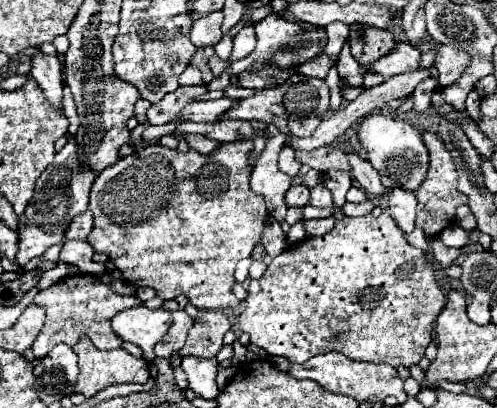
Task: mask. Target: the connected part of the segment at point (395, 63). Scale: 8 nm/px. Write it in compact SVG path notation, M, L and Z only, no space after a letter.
M396 44L396 48L390 52L390 56L386 54L376 64L372 64L372 72L388 78L388 76L412 72L418 68L418 64L420 64L420 50L418 48L414 48L410 44Z

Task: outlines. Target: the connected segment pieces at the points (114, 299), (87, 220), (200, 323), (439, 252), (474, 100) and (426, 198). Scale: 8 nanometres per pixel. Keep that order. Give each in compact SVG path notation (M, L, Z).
M92 274L66 276L60 282L56 282L54 286L40 290L34 300L36 300L36 304L42 304L46 308L44 328L42 328L40 336L36 338L36 342L32 344L32 352L36 358L46 356L60 342L74 346L82 336L88 336L98 350L120 348L122 340L120 340L120 336L116 336L112 332L110 320L116 312L142 304L136 296L120 296L120 294L112 292L108 284L104 284L102 280L98 280Z
M90 210L84 212L84 214L80 214L80 216L76 216L76 218L72 220L68 232L66 232L66 238L68 238L68 240L70 240L70 238L86 240L88 234L90 234L90 230L92 230L92 224L94 224L94 218L92 218L92 212L90 212Z
M200 310L194 318L194 326L188 332L188 340L180 350L182 356L200 356L214 358L222 348L224 334L232 328L230 318L224 312Z
M436 240L432 242L432 252L434 252L436 262L438 262L442 268L452 266L452 264L454 264L454 260L462 254L462 250L458 250L458 248L448 248L448 246L444 246L444 244L436 242Z
M472 90L472 94L468 96L468 100L466 100L466 110L468 110L468 114L472 116L472 120L476 120L478 122L478 118L480 118L480 110L478 110L478 106L480 106L480 94L476 92L476 90Z
M426 132L422 136L424 144L428 146L428 152L430 152L430 170L428 170L428 176L424 180L424 184L418 188L416 192L416 198L418 198L418 212L416 212L416 226L422 228L426 232L428 238L434 238L442 228L446 228L448 224L454 224L456 222L456 208L462 206L462 204L468 204L466 196L456 188L458 184L458 176L456 176L456 164L450 156L450 152L444 148L442 140L432 134L432 132Z

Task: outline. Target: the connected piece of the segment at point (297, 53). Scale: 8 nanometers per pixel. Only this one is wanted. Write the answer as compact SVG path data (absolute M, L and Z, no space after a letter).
M272 12L272 14L268 14L266 18L262 18L260 22L256 22L256 24L254 24L254 30L256 30L256 38L258 38L256 50L254 50L250 56L246 56L246 58L242 58L242 60L238 60L238 62L234 62L234 64L230 66L230 74L232 74L232 76L240 74L242 70L246 70L246 68L248 68L252 62L256 62L256 60L272 60L272 62L274 62L276 66L280 66L280 68L286 68L286 66L290 66L290 64L294 64L294 62L312 60L318 52L324 50L324 44L326 44L326 32L324 32L324 28L304 30L304 28L300 28L300 24L296 24L296 22L280 20L280 16L276 16L276 12Z

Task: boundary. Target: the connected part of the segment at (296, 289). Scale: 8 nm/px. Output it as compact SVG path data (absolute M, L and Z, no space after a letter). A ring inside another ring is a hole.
M382 212L378 218L372 214L344 218L324 236L290 244L270 262L260 278L260 286L260 294L250 294L244 300L246 308L238 316L238 328L250 334L250 342L258 348L272 356L284 356L296 364L316 354L342 352L352 360L408 368L418 364L424 356L432 340L434 322L446 304L446 296L434 278L434 270L426 262L426 254L408 244L388 212Z

